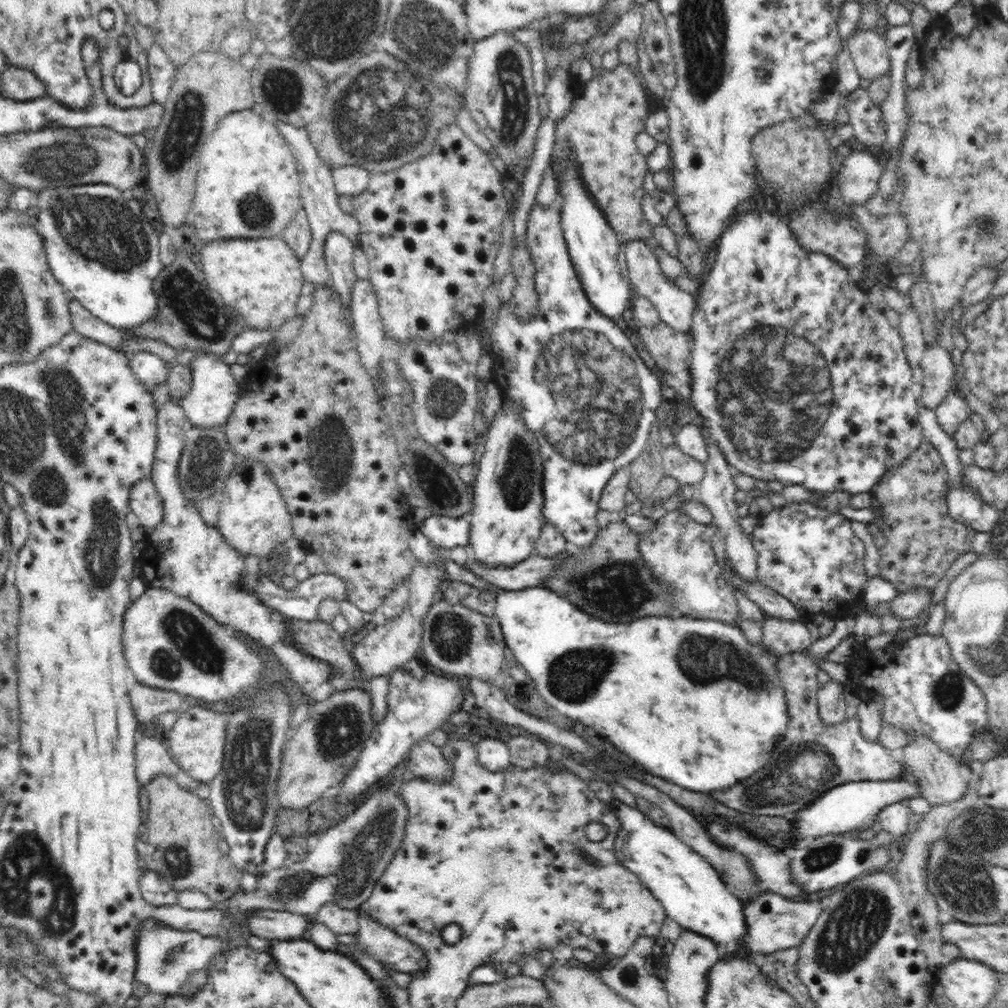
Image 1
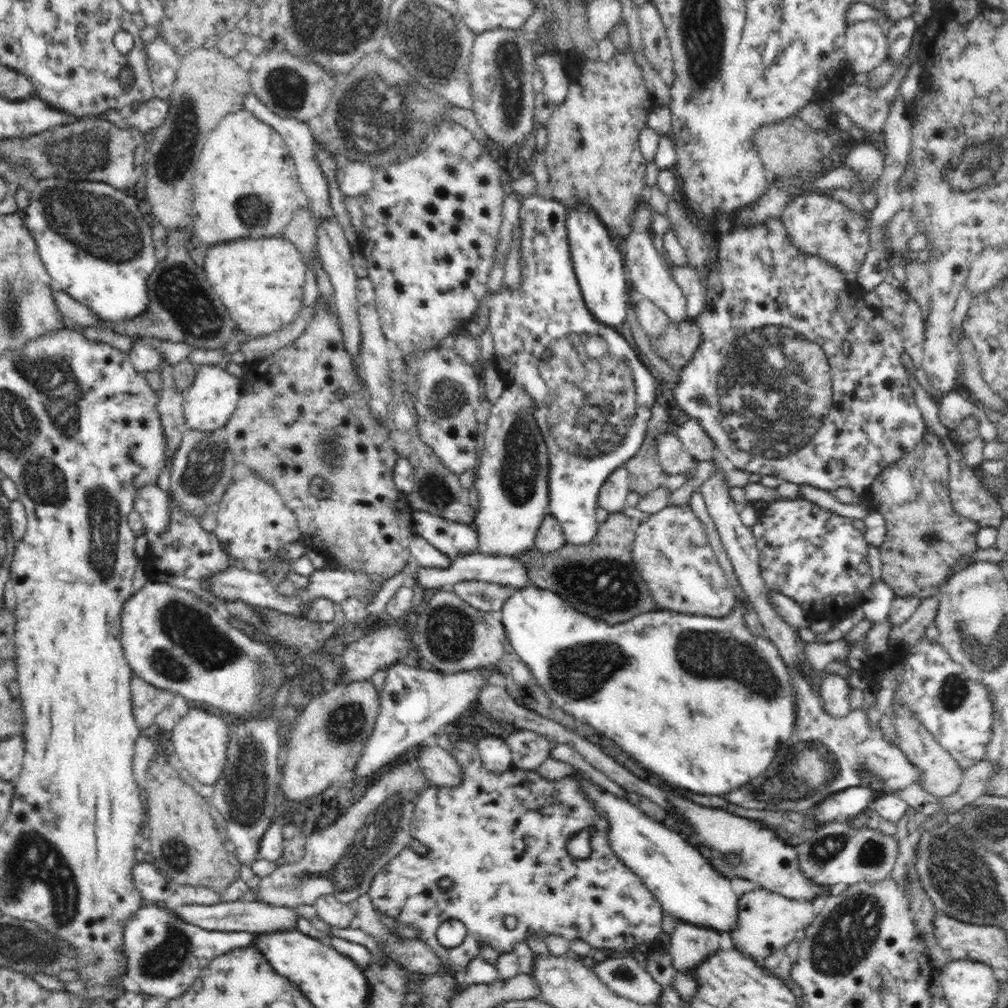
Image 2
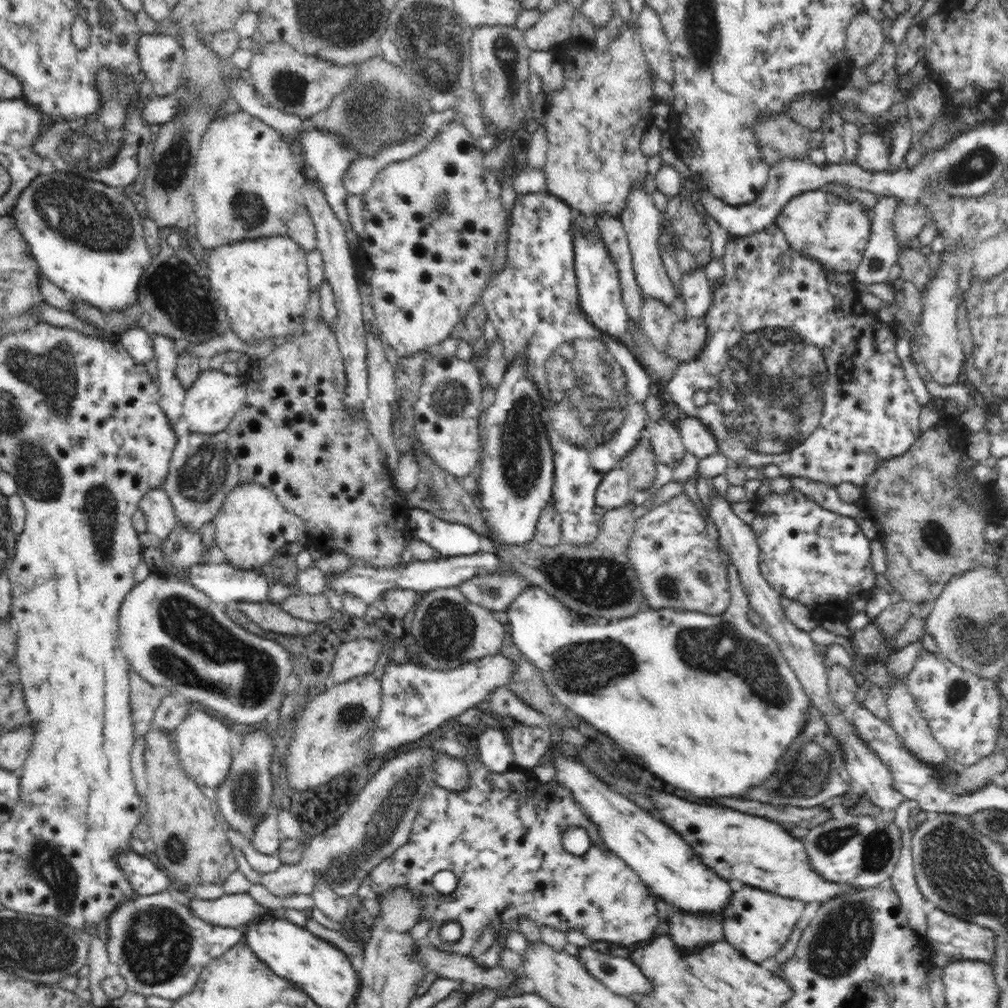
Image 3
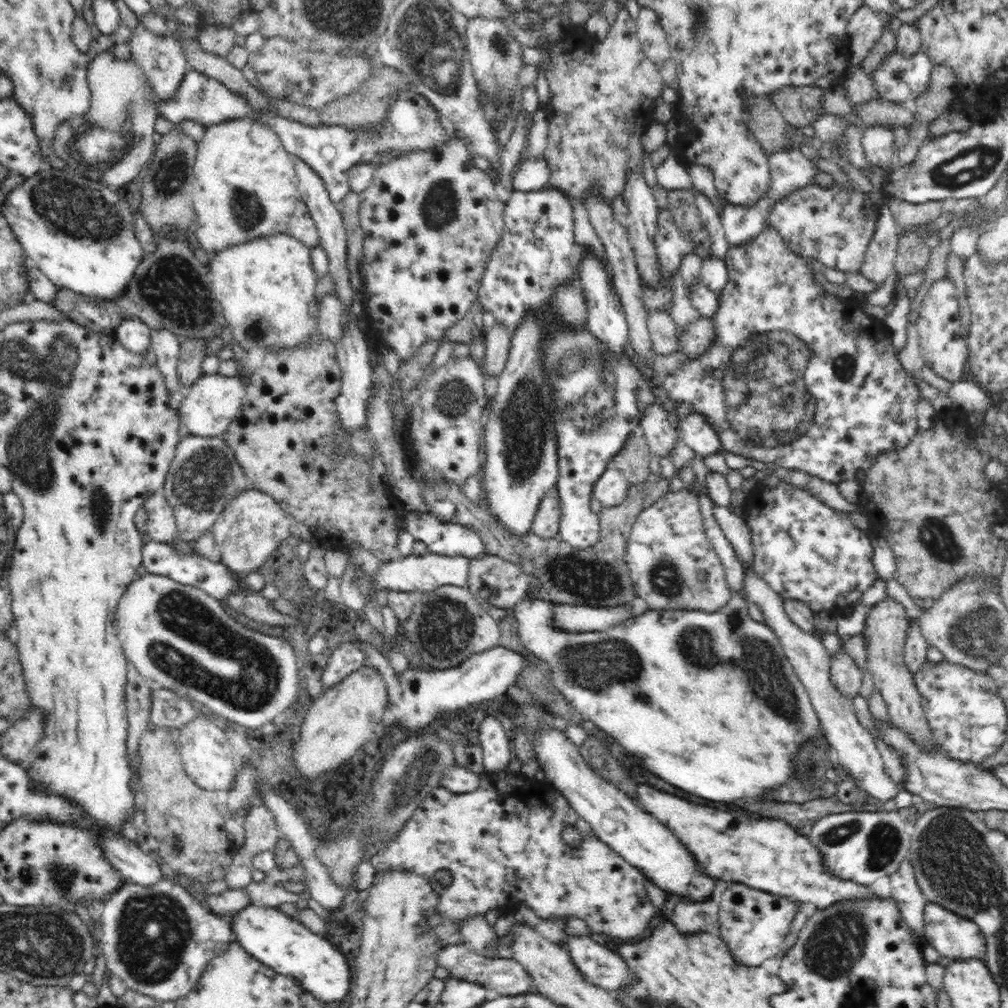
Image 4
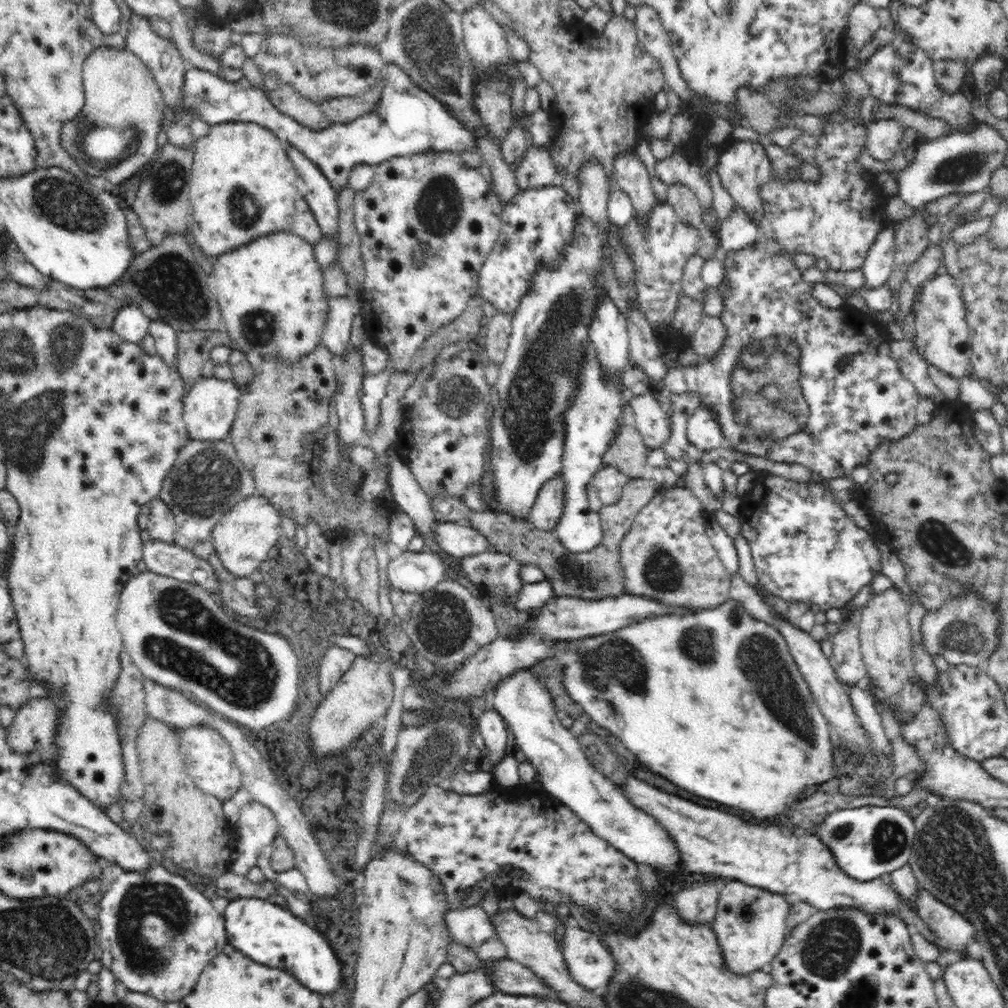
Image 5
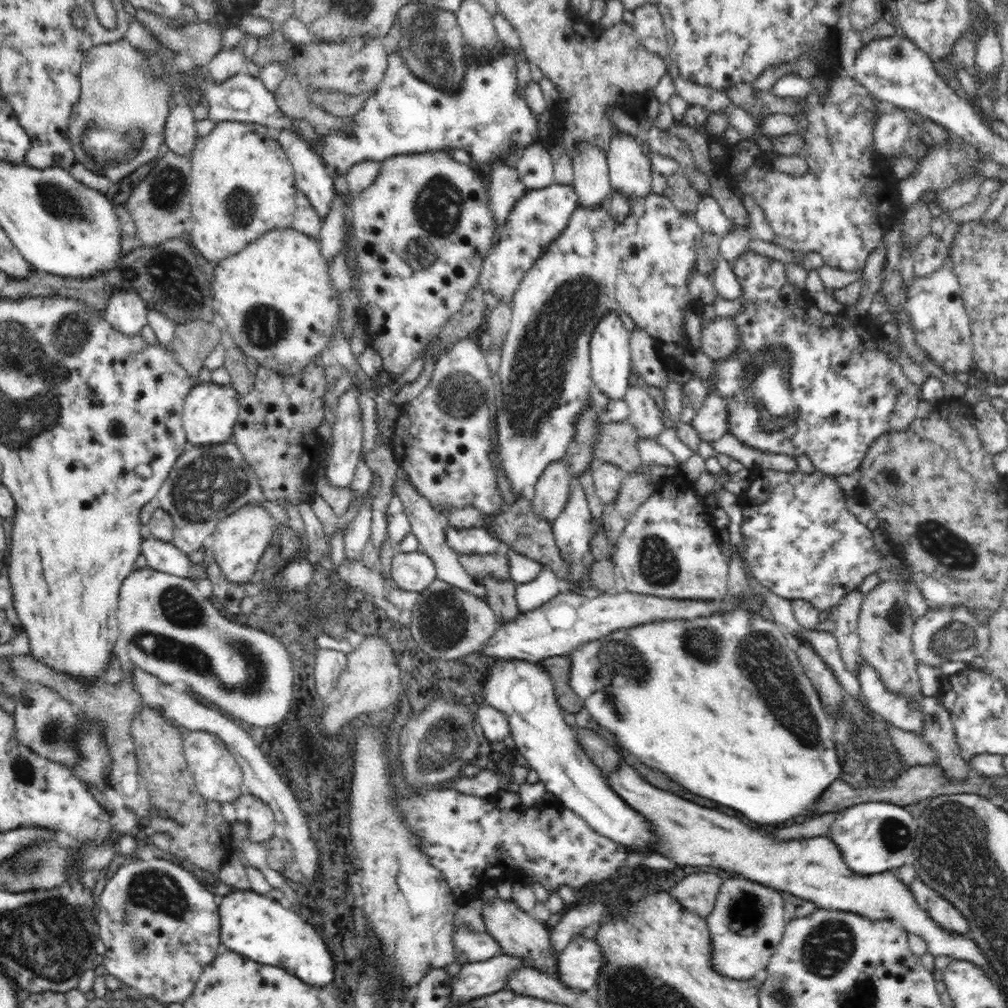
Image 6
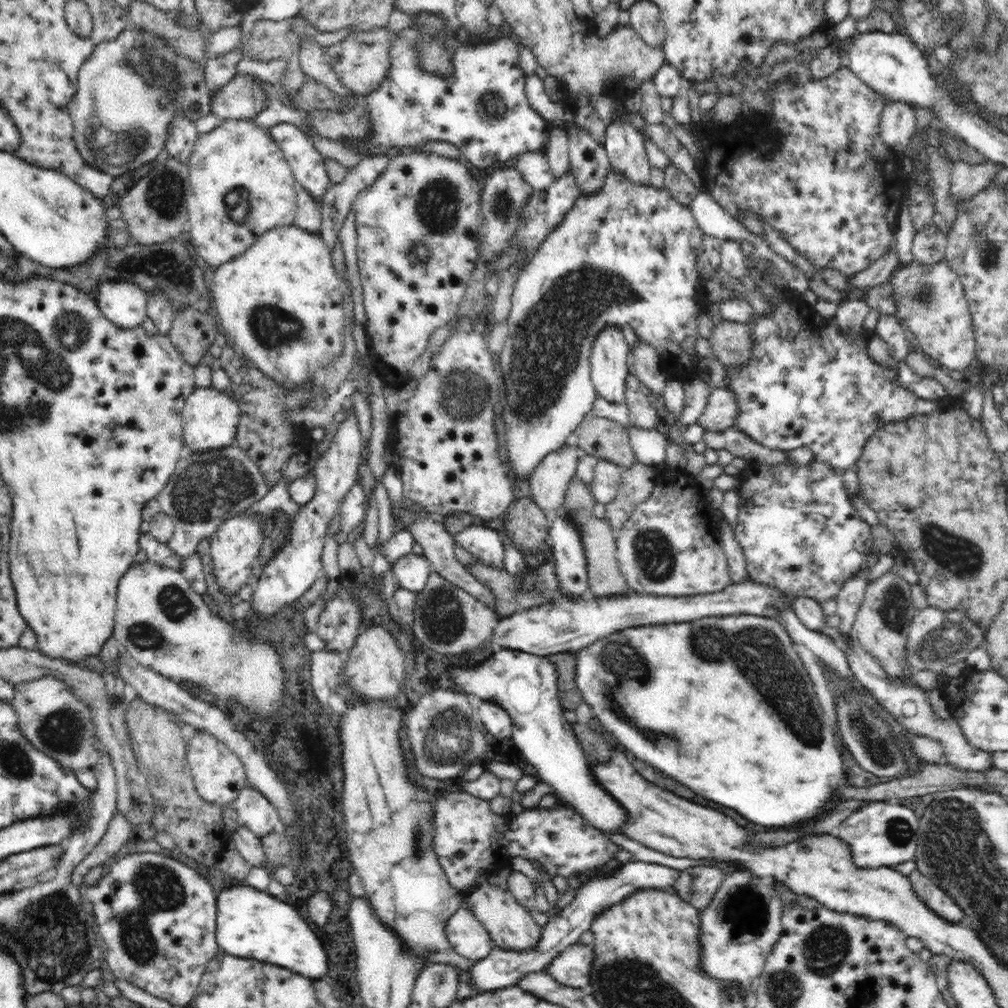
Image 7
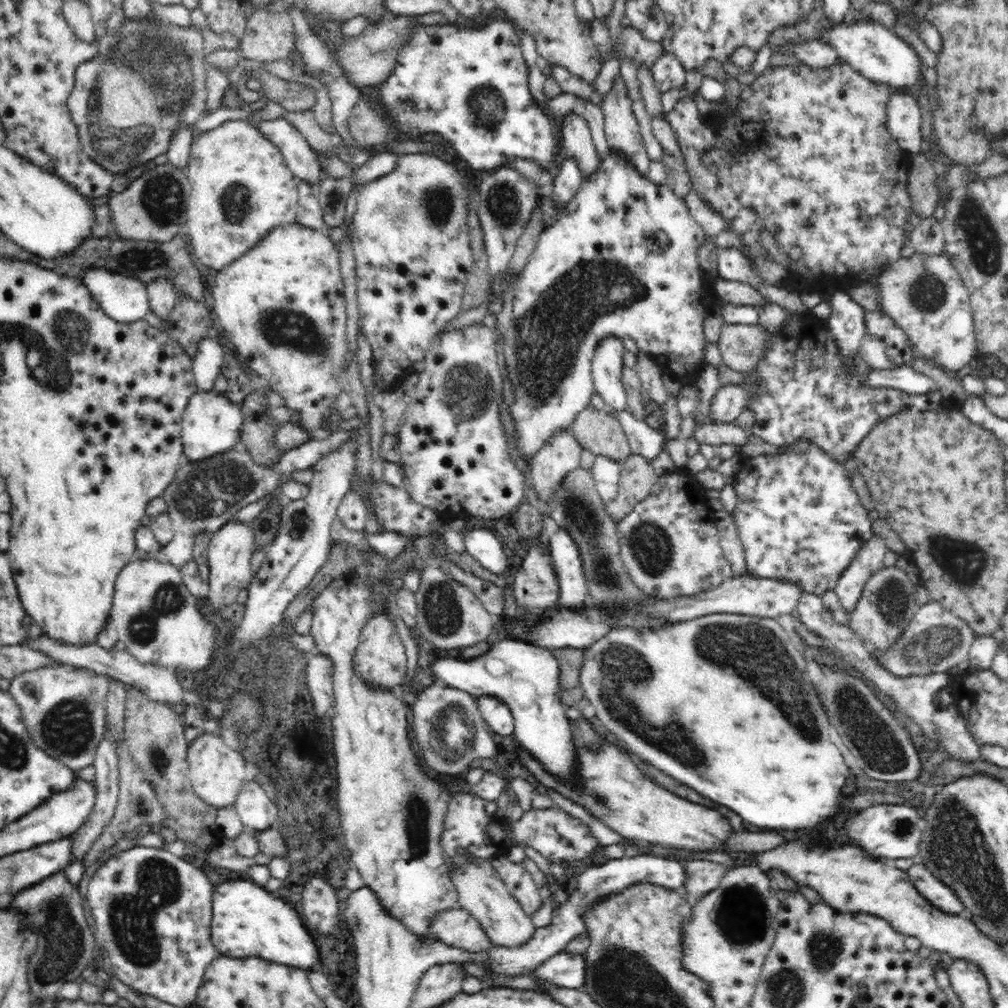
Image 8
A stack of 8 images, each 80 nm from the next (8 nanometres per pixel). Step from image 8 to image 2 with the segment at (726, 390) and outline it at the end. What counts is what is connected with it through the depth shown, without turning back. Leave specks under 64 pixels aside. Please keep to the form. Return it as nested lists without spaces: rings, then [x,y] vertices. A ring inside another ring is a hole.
[[[687,418],[684,424],[675,427],[674,430],[677,437],[682,441],[684,448],[696,462],[712,459],[715,444],[698,420]]]

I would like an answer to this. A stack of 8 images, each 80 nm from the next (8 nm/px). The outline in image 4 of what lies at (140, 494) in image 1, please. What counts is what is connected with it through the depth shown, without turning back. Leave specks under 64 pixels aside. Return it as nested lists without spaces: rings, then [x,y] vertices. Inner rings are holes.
[[[162,491],[150,495],[144,501],[143,507],[148,512],[147,533],[151,540],[172,543],[177,532],[177,524],[174,511]]]

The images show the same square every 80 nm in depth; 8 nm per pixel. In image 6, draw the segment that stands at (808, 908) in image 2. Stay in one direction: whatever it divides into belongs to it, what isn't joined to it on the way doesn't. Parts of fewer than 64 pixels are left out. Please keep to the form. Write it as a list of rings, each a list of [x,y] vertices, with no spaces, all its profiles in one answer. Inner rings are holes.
[[[744,877],[723,881],[712,912],[706,916],[712,945],[712,967],[716,973],[748,981],[765,969],[786,930],[783,894]]]

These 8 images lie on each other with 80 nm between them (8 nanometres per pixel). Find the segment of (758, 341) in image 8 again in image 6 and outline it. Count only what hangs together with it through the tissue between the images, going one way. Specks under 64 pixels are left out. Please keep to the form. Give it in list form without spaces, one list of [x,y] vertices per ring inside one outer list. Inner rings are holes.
[[[716,317],[701,328],[698,350],[713,359],[728,358],[735,353],[741,340],[738,329],[730,317]]]

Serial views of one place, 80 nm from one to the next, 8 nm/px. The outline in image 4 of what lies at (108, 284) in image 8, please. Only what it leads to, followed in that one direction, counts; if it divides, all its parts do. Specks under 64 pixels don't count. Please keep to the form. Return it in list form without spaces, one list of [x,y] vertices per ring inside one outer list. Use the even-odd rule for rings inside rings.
[[[122,318],[113,334],[128,350],[144,354],[151,344],[151,328],[141,318]]]

